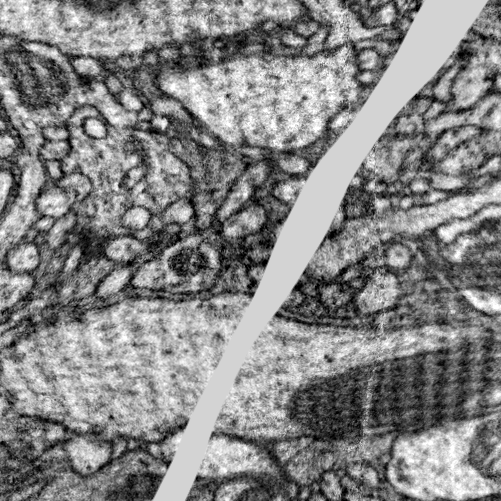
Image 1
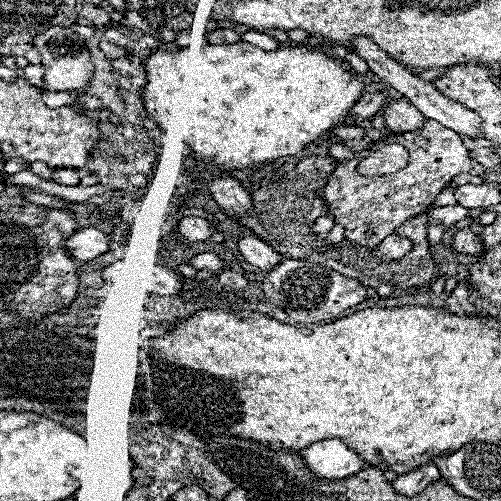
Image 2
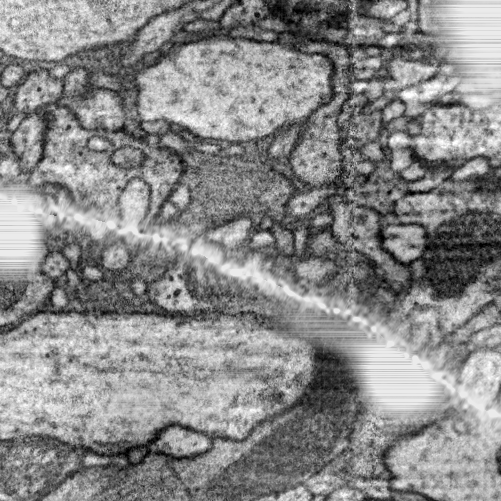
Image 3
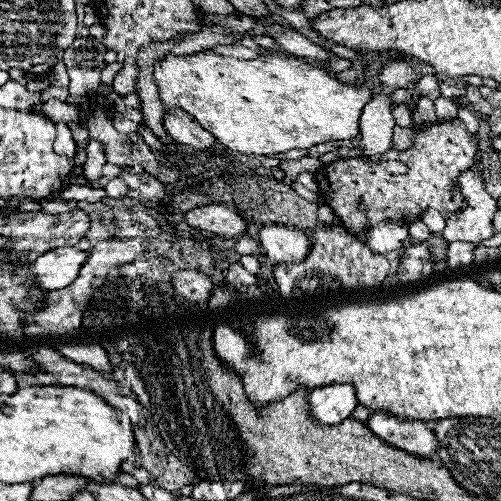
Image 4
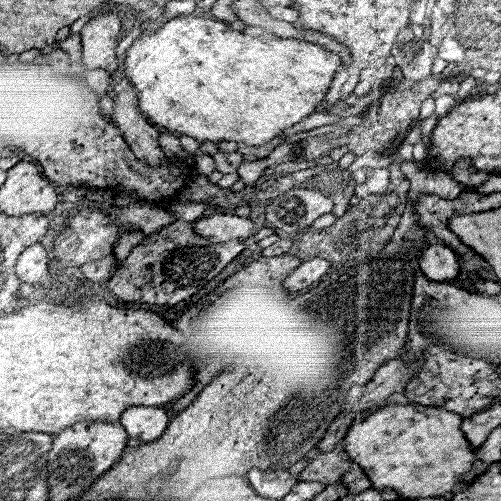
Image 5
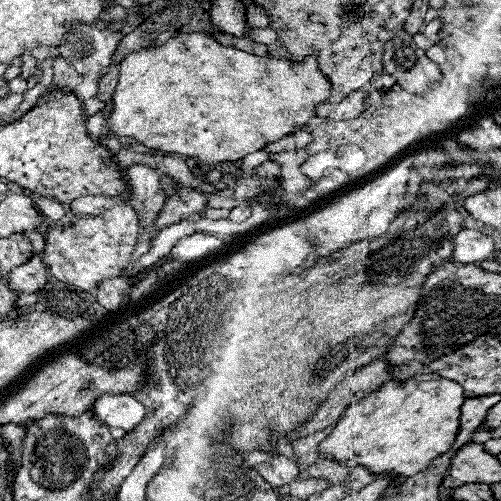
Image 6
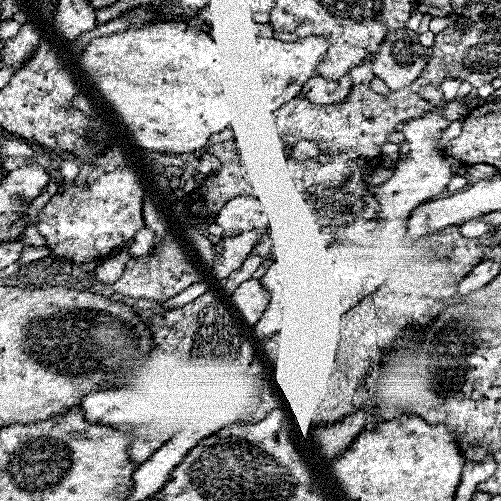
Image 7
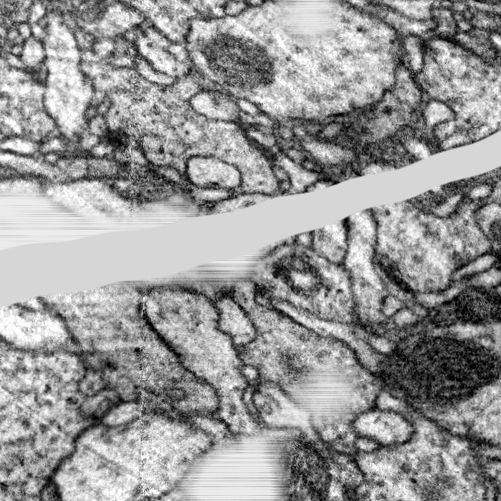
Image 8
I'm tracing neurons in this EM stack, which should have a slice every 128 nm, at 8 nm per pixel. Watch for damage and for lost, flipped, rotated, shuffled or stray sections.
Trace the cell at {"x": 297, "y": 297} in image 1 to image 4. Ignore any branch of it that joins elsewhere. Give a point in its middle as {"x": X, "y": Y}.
{"x": 236, "y": 276}

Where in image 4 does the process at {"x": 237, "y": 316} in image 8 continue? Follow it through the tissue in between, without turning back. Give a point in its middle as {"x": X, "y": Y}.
{"x": 193, "y": 286}

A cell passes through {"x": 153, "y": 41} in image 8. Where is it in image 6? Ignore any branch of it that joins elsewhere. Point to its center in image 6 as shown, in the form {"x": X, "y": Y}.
{"x": 353, "y": 106}

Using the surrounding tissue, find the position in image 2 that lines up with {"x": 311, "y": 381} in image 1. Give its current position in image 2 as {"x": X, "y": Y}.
{"x": 210, "y": 375}

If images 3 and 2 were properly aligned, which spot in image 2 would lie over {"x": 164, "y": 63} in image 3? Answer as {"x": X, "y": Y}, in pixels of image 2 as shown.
{"x": 347, "y": 67}

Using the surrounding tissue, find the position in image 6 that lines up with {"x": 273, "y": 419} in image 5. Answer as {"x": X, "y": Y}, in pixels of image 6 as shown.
{"x": 265, "y": 410}

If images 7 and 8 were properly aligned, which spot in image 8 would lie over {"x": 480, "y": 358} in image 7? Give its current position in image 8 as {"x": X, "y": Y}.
{"x": 28, "y": 377}

